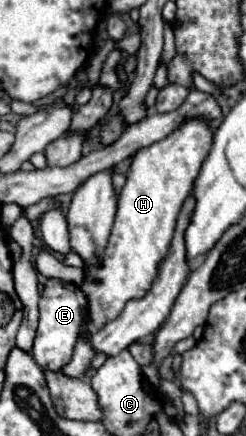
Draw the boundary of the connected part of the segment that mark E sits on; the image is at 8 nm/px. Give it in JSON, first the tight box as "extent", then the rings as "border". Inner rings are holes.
{"extent":[31,279,89,371],"border":[[[47,279],[45,281],[45,289],[41,293],[41,299],[39,299],[39,315],[41,315],[39,317],[39,329],[37,329],[35,345],[31,351],[33,359],[37,361],[37,365],[41,369],[59,371],[61,367],[65,367],[71,361],[79,335],[89,331],[89,327],[85,325],[87,305],[89,305],[87,297],[77,285],[63,283],[59,279]]]}

